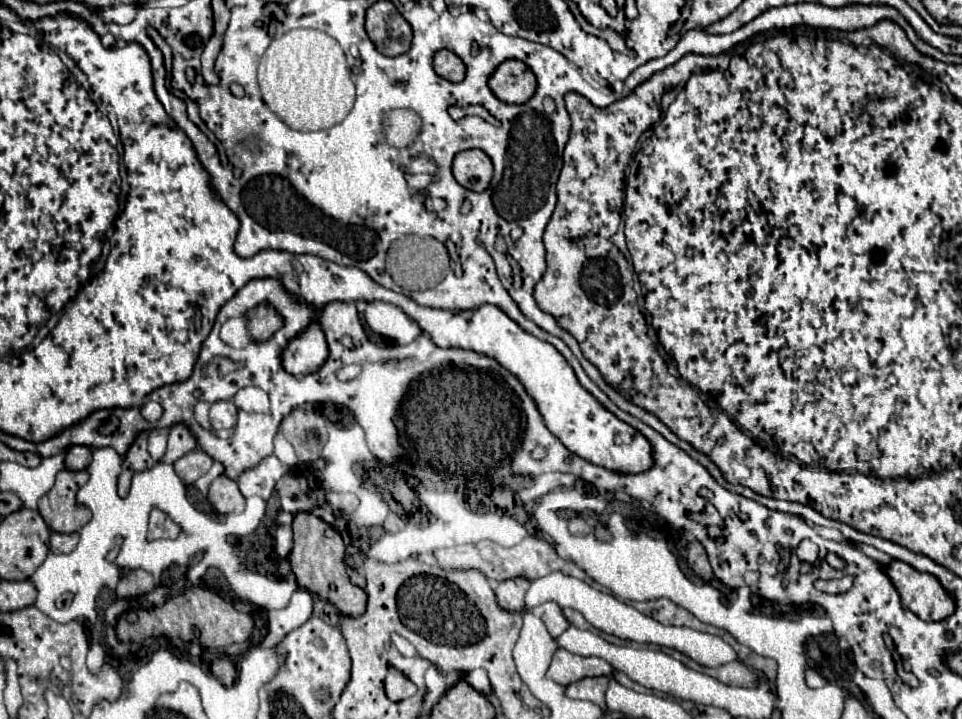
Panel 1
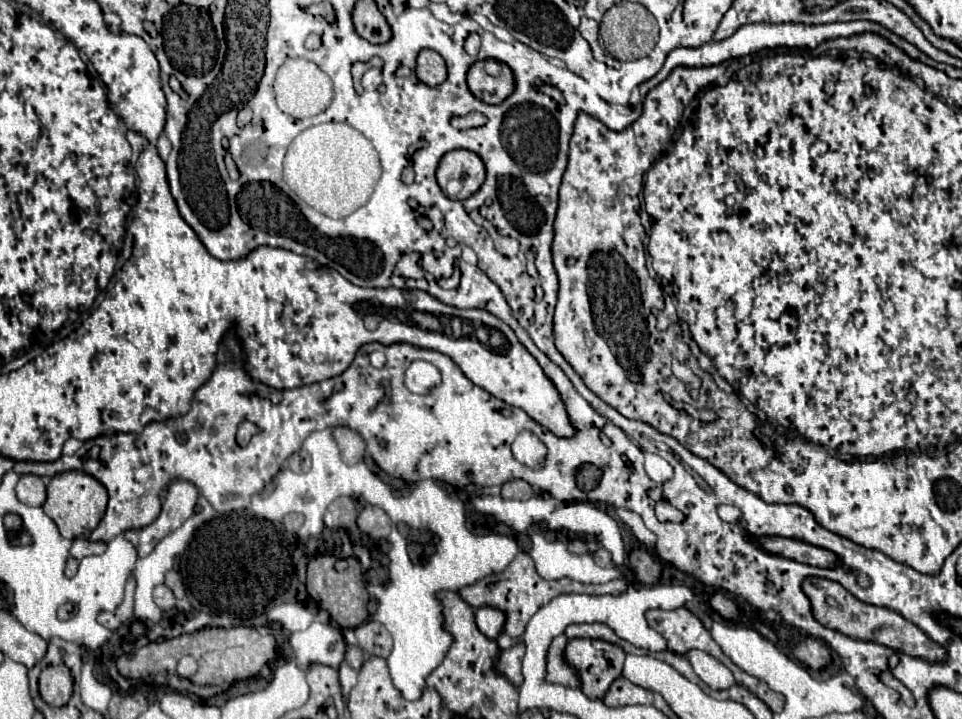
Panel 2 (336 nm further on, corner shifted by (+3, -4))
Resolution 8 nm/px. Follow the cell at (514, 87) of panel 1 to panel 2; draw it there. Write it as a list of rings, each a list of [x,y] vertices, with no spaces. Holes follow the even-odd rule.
[[[474,62],[468,70],[468,88],[470,92],[486,102],[486,104],[500,104],[504,102],[514,90],[514,76],[506,64],[500,64],[500,76],[490,76],[484,70],[484,62]]]

